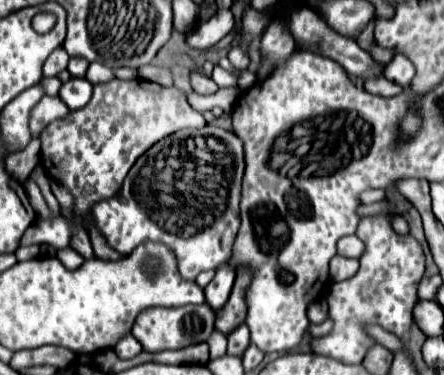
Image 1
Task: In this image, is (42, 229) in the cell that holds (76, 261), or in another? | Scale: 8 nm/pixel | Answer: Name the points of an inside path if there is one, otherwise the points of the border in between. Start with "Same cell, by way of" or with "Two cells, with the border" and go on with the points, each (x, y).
Two cells, with the border (57, 251), (69, 247)

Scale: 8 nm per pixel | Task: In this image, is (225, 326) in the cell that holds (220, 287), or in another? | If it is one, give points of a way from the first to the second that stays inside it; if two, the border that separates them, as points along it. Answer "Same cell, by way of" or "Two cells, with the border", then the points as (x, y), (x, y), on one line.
Two cells, with the border (215, 311), (221, 310), (226, 305), (226, 302), (230, 297), (235, 282), (236, 272)

